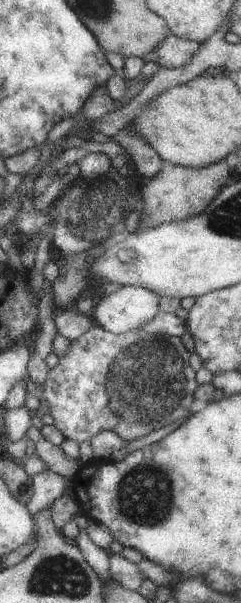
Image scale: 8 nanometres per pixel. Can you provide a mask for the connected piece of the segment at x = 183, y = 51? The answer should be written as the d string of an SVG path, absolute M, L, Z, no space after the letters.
M168 33L149 53L140 58L144 63L154 62L159 68L173 69L184 66L199 46L196 41L181 39Z

